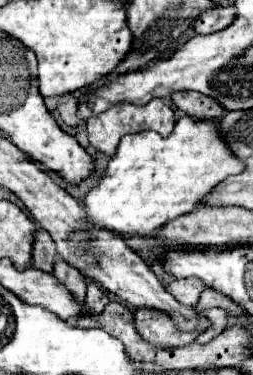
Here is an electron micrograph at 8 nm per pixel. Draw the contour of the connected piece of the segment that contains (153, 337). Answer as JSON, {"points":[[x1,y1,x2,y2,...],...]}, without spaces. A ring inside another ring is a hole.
{"points":[[141,308,135,312,135,326,137,332,147,340,149,344,157,344,163,348,173,346,185,346,191,344,201,332,179,332,175,328,175,322,165,312,159,312,155,308]]}

